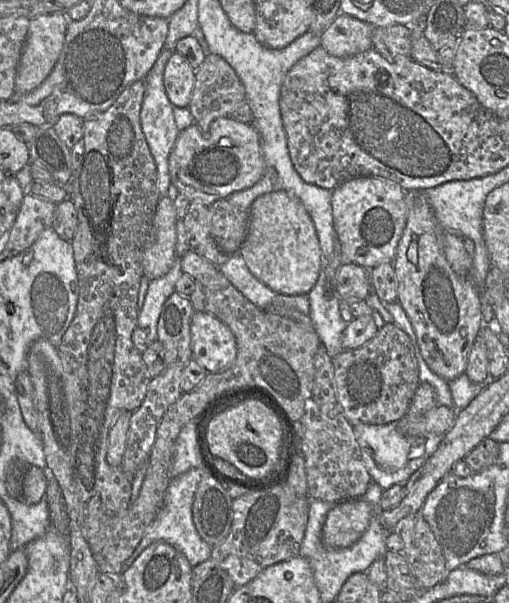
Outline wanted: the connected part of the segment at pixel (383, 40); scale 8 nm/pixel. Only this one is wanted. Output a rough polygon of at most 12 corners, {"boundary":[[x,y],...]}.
{"boundary":[[409,26],[373,28],[372,48],[388,61],[411,57]]}

